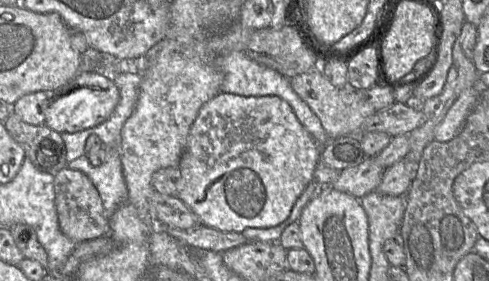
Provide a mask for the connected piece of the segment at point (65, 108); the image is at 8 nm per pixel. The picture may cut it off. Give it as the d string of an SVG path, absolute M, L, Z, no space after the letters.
M80 71L72 81L49 94L44 124L59 134L93 128L111 116L119 98L119 90L112 79L100 72Z

